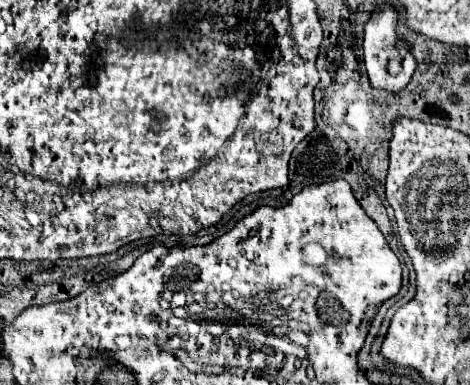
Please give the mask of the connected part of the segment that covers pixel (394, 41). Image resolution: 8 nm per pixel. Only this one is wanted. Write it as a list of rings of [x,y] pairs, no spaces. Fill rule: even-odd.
[[[384,2],[384,4],[378,4],[378,12],[372,14],[364,26],[364,32],[366,32],[364,34],[364,64],[368,70],[368,78],[372,86],[394,92],[394,94],[410,82],[416,70],[416,58],[410,52],[410,46],[406,46],[406,42],[398,36],[396,24],[398,24],[396,8],[390,2]]]

